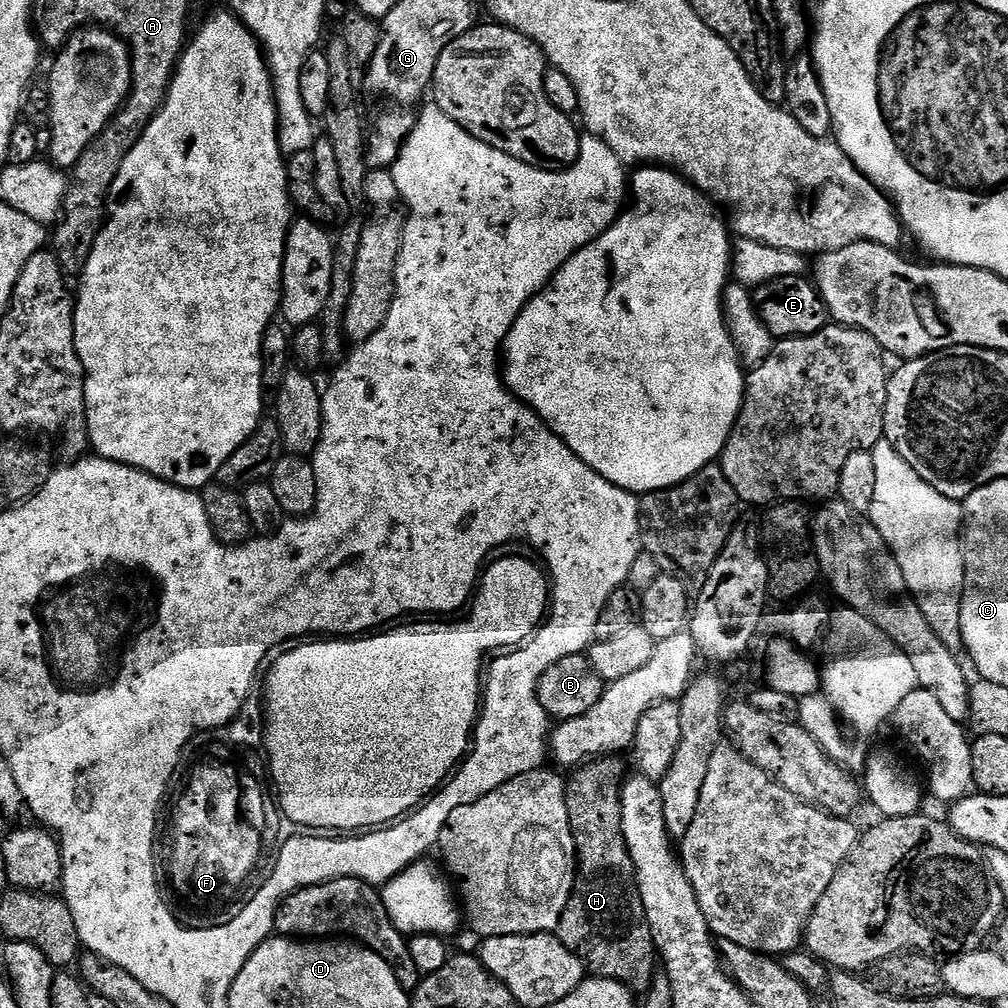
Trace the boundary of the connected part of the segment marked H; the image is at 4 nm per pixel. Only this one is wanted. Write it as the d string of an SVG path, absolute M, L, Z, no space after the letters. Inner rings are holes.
M609 754L589 760L567 777L566 814L570 814L576 843L577 878L558 935L593 977L616 980L633 993L643 994L658 974L658 953L638 894L636 867L622 834L620 787L626 771L620 759Z

